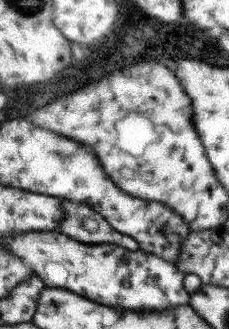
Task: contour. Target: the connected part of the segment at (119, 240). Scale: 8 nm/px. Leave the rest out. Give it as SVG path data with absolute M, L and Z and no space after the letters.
M62 198L62 203L64 208L68 204L68 212L72 212L72 216L64 220L62 233L74 240L86 244L118 244L132 251L140 248L132 236L118 232L106 218L102 218L102 214L94 212L88 204L78 204L68 198Z

